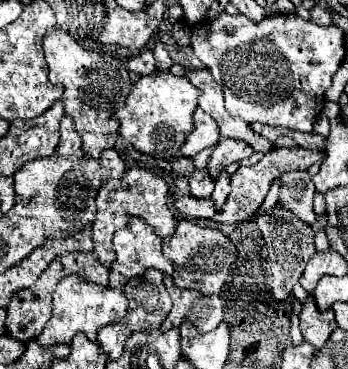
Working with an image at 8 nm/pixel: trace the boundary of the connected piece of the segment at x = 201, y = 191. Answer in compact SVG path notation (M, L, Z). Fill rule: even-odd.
M197 171L189 177L189 195L197 199L207 199L213 191L213 181L209 179L207 171Z

